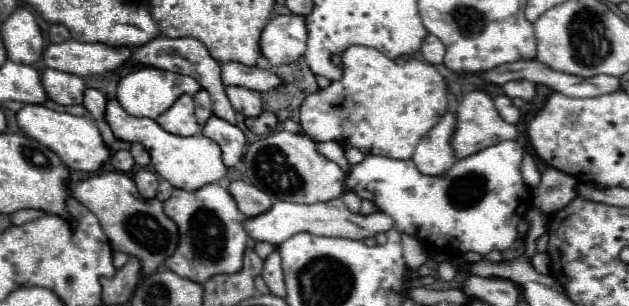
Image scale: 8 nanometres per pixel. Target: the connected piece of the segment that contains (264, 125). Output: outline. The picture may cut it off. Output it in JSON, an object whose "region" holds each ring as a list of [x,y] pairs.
{"region":[[[263,110],[263,112],[261,112],[259,116],[255,116],[255,118],[245,118],[245,124],[247,124],[247,128],[249,128],[253,134],[263,136],[263,134],[273,132],[273,130],[277,128],[279,120],[277,120],[277,116],[275,116],[273,112]]]}

